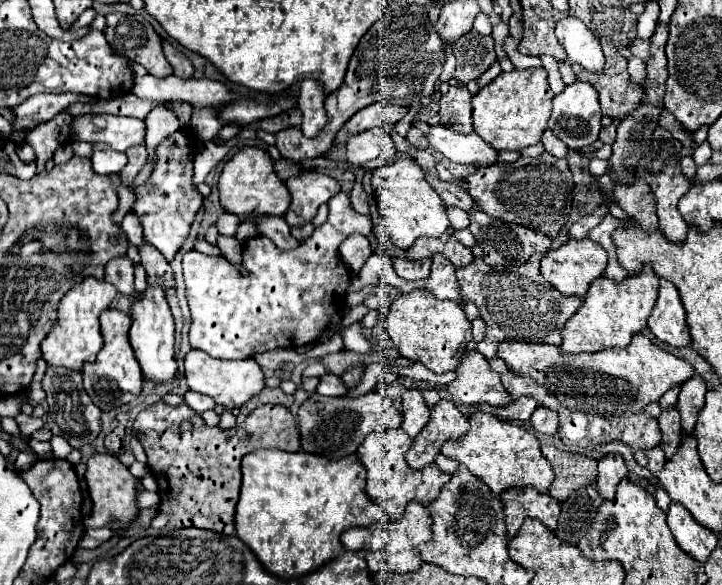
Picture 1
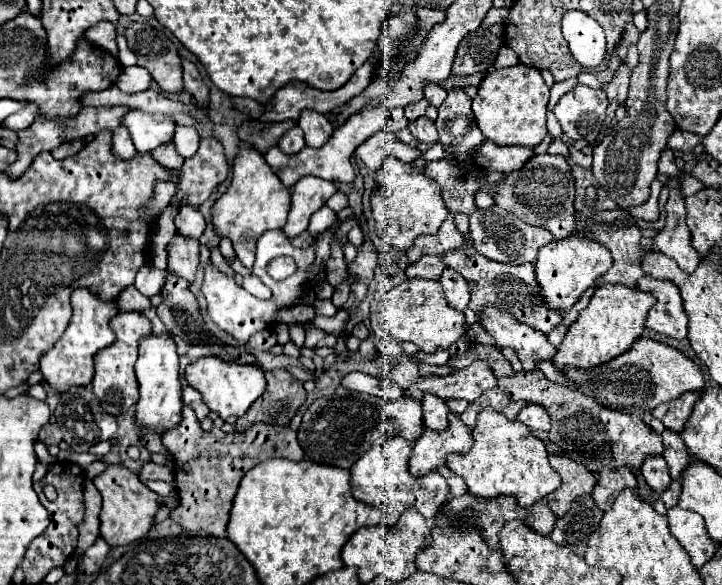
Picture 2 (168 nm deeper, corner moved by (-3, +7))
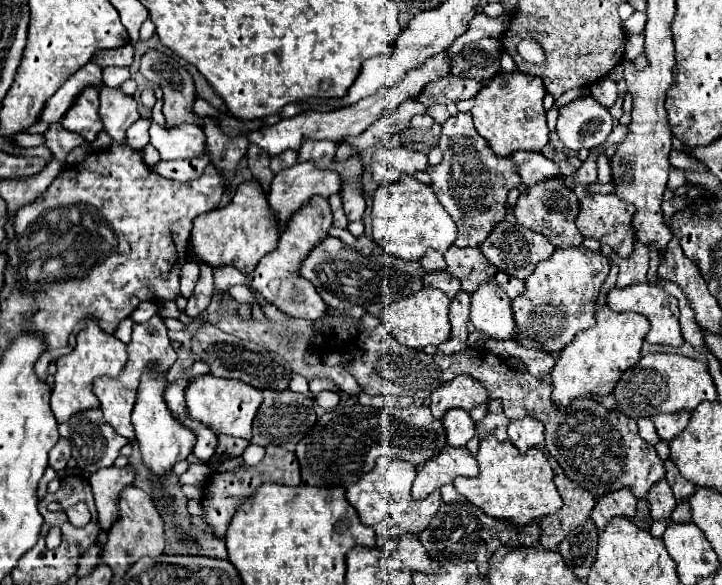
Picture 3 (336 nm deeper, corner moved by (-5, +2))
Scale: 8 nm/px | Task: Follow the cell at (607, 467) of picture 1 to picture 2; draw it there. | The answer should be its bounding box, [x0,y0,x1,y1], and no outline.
[592,468,636,510]

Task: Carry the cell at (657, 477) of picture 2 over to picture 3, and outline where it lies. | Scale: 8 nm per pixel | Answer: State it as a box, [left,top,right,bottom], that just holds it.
[648,479,676,525]

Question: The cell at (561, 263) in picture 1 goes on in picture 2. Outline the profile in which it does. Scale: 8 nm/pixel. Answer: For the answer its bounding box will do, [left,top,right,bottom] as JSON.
[536,234,612,310]

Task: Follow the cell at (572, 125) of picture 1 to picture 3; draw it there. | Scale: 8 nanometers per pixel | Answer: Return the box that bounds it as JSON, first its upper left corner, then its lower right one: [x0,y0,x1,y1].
[556,97,612,151]

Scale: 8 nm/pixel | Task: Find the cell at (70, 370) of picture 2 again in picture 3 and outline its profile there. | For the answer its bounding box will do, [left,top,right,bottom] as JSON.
[52,319,126,423]

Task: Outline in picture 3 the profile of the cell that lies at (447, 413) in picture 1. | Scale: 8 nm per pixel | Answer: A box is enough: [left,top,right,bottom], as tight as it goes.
[412,447,478,499]

